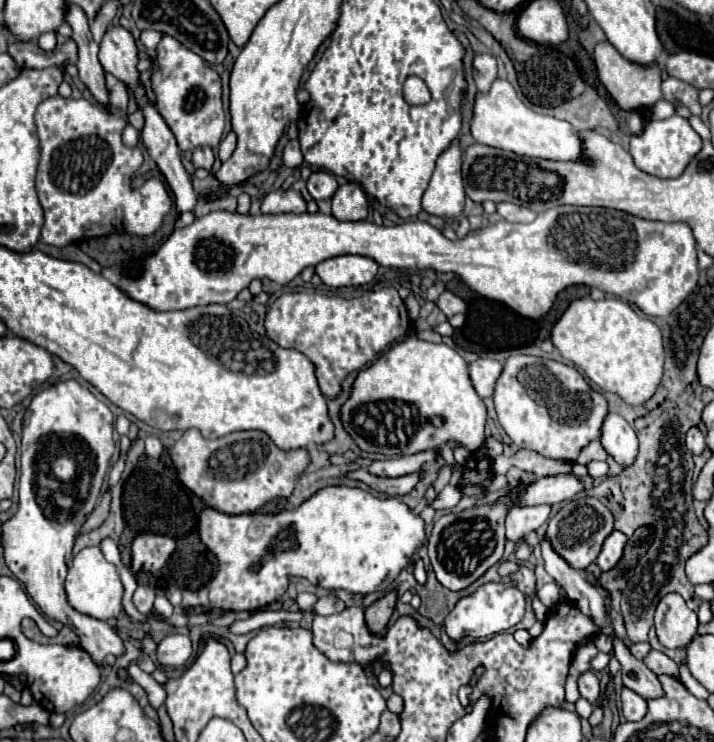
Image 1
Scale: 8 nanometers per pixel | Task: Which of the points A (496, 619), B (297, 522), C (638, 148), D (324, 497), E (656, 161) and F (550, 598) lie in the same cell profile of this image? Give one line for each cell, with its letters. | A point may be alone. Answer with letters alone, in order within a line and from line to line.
A
B D
C E
F

